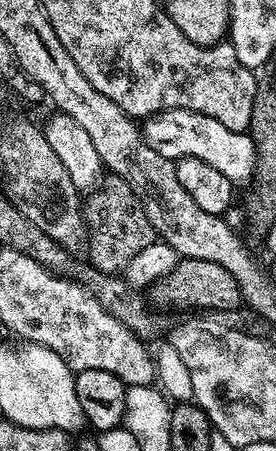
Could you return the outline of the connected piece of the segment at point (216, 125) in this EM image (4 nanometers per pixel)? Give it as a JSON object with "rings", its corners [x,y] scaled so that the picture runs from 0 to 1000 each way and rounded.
{"rings":[[[630,239],[529,259],[514,268],[511,290],[518,313],[554,324],[569,341],[598,341],[598,350],[638,359],[656,350],[728,350],[728,359],[757,359],[757,368],[801,377],[801,386],[815,386],[815,395],[830,395],[855,412],[891,410],[920,381],[928,328],[909,302],[895,293],[801,279],[786,262],[757,262],[699,244]]]}

